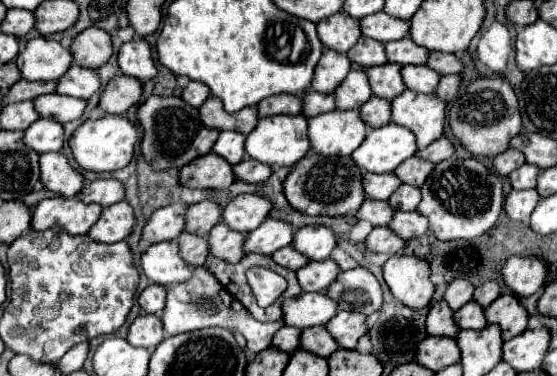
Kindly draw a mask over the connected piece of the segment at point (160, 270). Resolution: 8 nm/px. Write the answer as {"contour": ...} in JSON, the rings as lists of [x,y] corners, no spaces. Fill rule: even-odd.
{"contour":[[[163,241],[151,245],[141,255],[141,267],[151,283],[173,285],[183,283],[191,277],[191,267],[179,257],[177,241]]]}

